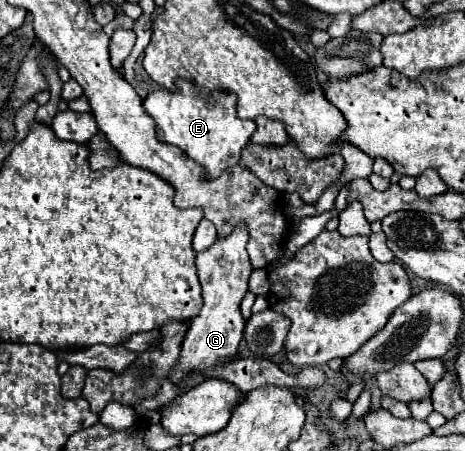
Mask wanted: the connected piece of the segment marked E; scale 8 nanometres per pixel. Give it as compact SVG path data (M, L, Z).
M177 78L175 84L179 84L181 92L155 90L143 100L145 110L155 118L157 138L179 146L191 160L205 168L209 178L217 178L225 168L239 162L241 148L255 132L255 122L237 118L237 98L231 92L213 92L203 96L197 92L195 84L185 78Z

